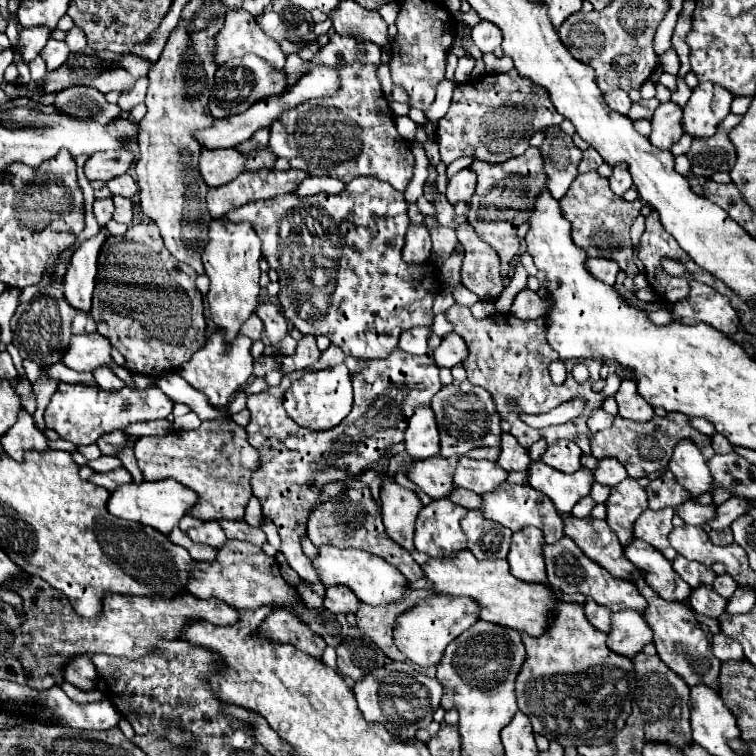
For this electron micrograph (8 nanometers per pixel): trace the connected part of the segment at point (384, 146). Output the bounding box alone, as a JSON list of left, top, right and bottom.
[270,33,414,191]

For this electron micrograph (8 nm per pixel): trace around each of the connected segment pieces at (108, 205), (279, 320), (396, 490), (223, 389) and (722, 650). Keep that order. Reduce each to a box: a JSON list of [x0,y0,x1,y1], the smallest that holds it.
[[94,197,114,225],[256,303,288,343],[380,483,422,551],[178,331,254,409],[712,633,742,661]]

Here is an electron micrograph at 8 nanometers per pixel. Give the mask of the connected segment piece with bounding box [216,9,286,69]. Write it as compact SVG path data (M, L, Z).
M228 9L224 27L216 37L216 59L218 63L224 63L248 53L268 61L274 69L284 69L286 57L280 45L258 27L256 19L246 11Z

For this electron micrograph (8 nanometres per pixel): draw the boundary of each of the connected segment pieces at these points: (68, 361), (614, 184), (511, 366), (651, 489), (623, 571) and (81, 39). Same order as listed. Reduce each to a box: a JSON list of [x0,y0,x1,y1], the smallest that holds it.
[[62,333,132,383],[610,167,632,195],[446,305,604,447],[646,471,688,509],[564,517,644,579],[64,27,86,53]]

